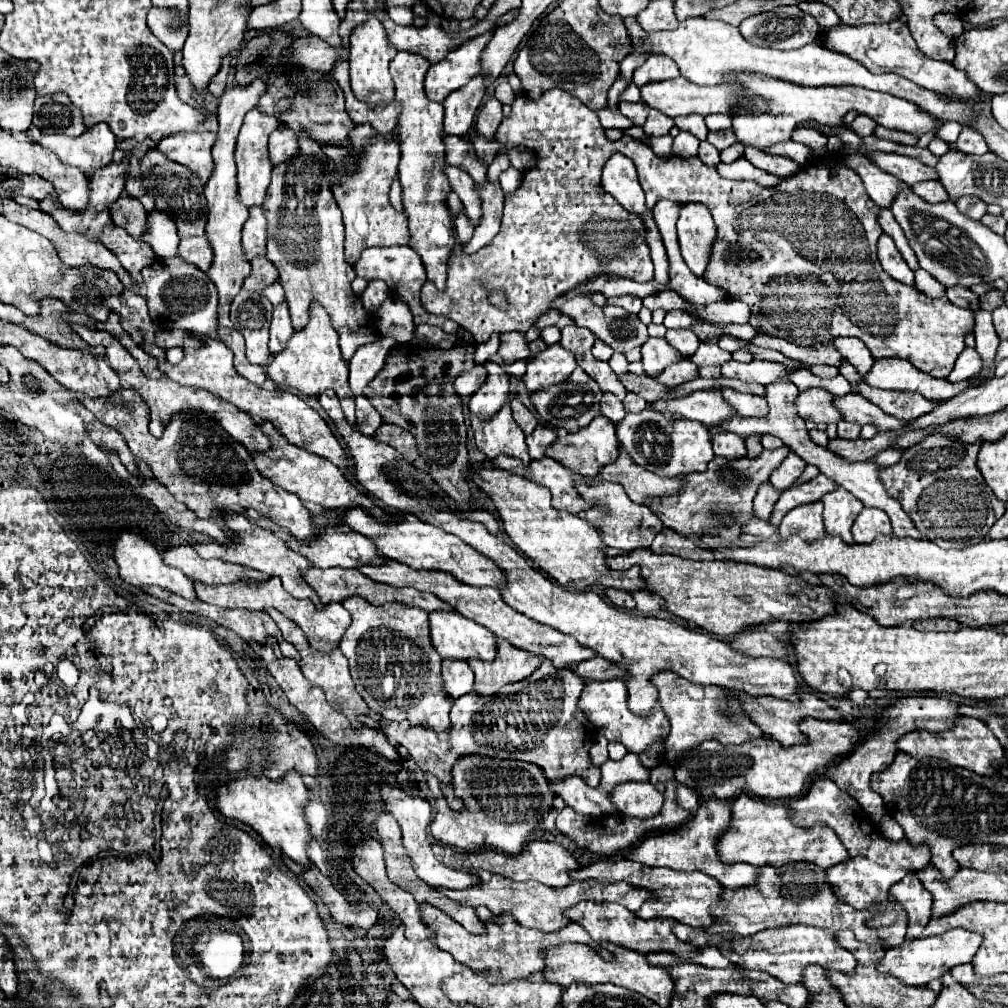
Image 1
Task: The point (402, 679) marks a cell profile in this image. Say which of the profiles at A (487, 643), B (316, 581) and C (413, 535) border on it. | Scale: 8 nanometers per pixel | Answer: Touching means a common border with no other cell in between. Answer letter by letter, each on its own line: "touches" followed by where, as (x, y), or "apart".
A: touches (430, 639)
B: touches (385, 603)
C: apart

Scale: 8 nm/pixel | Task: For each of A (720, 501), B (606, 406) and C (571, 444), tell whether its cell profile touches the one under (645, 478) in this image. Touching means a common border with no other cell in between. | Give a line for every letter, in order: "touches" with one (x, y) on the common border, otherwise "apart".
A: touches (665, 494)
B: apart
C: touches (609, 462)

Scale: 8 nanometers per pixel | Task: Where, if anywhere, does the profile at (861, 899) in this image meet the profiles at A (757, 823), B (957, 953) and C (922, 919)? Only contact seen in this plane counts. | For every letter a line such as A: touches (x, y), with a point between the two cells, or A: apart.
A: touches (822, 826)
B: touches (897, 946)
C: touches (900, 903)

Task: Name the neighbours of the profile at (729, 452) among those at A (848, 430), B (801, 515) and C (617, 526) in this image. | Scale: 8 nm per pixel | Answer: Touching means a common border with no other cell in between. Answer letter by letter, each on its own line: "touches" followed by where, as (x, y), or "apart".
A: apart
B: apart
C: apart

